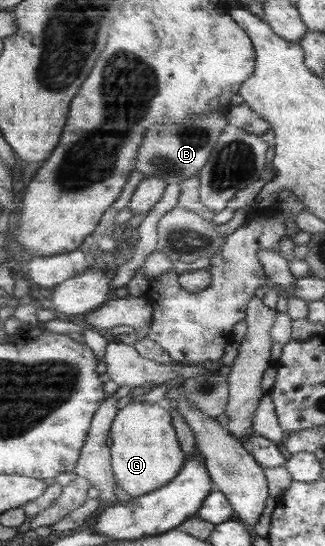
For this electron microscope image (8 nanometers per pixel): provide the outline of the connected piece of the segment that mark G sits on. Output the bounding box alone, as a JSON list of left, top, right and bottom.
[112,402,188,498]

